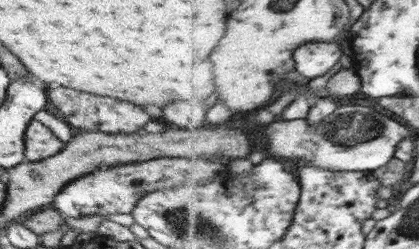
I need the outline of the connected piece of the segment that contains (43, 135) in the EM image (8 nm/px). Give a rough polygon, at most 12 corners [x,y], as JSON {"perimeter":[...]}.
{"perimeter":[[34,118],[25,130],[26,162],[56,155],[66,146]]}

